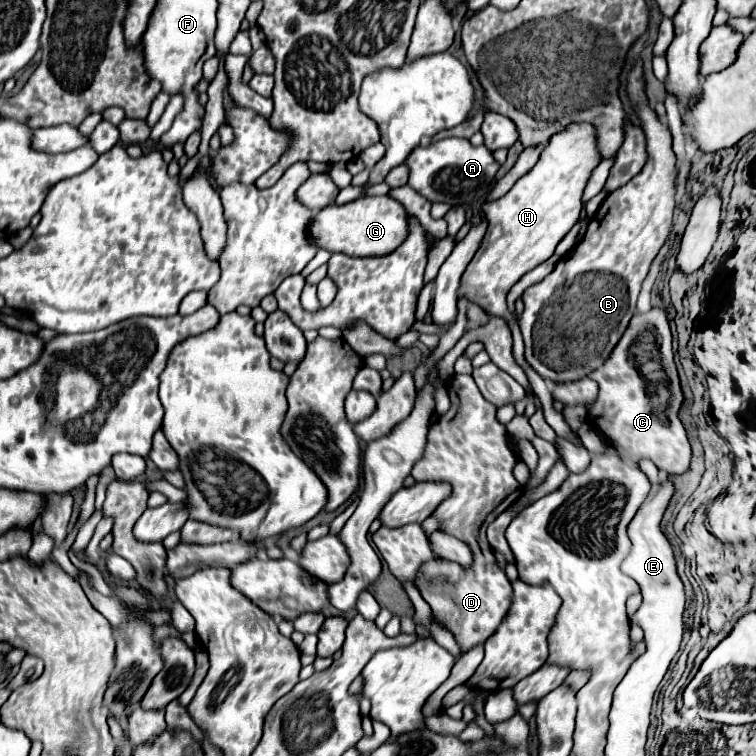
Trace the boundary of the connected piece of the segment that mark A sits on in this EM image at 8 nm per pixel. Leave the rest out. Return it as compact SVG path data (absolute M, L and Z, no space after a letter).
M458 137L416 147L406 159L406 165L410 167L408 185L412 189L424 195L430 203L448 203L450 207L472 207L484 203L488 193L494 189L496 173L500 169L500 163L494 159L488 147L474 147L468 139Z

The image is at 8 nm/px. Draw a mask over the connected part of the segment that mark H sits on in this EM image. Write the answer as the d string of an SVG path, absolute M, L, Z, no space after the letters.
M570 123L564 131L558 131L550 139L538 163L524 177L520 177L504 197L488 201L484 205L488 231L484 235L480 249L476 251L474 259L466 269L460 287L460 295L468 295L472 303L478 303L490 315L500 315L508 323L513 338L514 358L524 369L535 396L541 401L545 420L558 436L566 439L574 439L572 432L561 413L554 410L547 383L525 360L524 342L518 327L518 319L514 319L514 315L508 311L506 293L524 273L528 273L542 261L550 259L558 243L564 239L564 235L578 223L580 213L584 209L582 201L584 189L588 185L592 171L602 161L596 135L598 131L590 123Z

